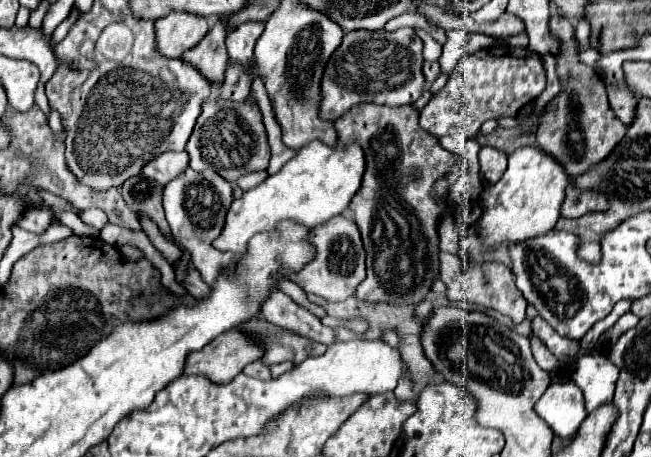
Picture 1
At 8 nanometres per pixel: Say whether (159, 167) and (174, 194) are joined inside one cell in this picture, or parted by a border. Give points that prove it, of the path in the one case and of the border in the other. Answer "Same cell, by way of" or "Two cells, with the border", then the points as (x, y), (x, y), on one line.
Two cells, with the border (175, 241), (165, 217), (163, 191), (166, 184), (177, 178), (189, 165)

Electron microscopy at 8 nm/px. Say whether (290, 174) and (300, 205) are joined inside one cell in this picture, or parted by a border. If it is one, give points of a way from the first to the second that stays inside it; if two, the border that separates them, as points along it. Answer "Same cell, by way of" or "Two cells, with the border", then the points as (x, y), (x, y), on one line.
Same cell, by way of (288, 191)

